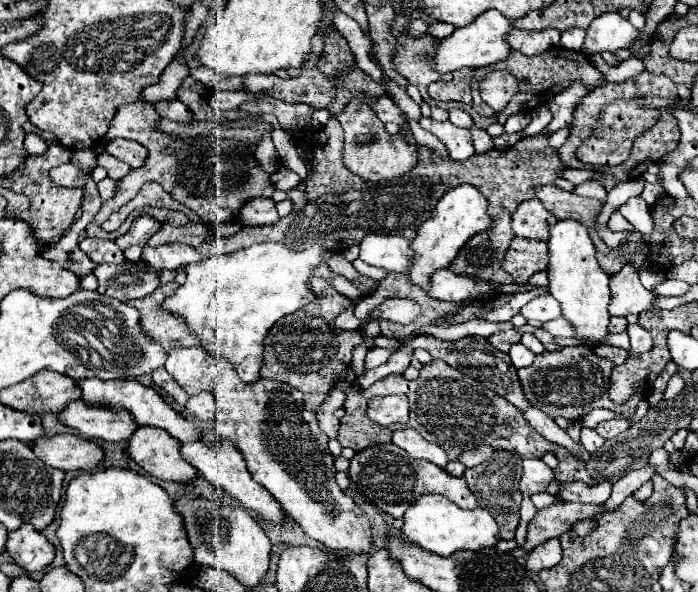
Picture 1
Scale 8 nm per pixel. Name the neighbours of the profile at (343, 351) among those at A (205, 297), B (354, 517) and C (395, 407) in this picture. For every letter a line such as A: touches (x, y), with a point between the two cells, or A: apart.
A: touches (282, 317)
B: touches (293, 387)
C: apart

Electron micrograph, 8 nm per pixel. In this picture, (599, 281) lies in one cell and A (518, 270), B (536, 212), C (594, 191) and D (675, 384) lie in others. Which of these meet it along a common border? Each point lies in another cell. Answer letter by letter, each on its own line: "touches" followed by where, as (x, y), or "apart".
A: touches (547, 256)
B: touches (549, 230)
C: apart
D: apart

